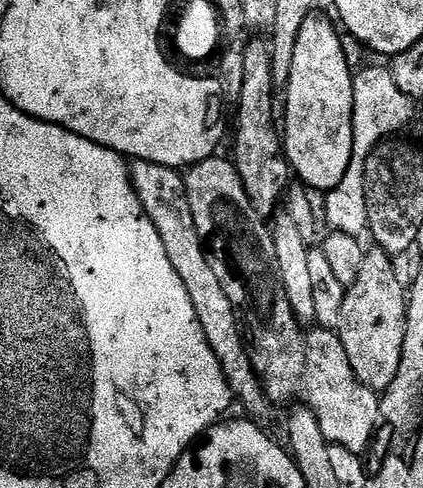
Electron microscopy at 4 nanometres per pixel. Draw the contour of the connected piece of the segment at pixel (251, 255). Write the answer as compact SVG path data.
M222 155L207 157L203 161L198 161L195 165L190 166L185 173L185 184L187 187L187 202L193 211L193 223L197 227L197 235L203 241L203 254L207 256L209 267L213 267L213 275L217 275L217 283L221 283L221 287L225 291L225 295L229 295L229 303L233 303L233 311L235 318L239 320L239 327L243 334L244 342L249 346L251 355L251 366L255 369L256 375L259 377L259 383L263 387L264 394L272 402L276 401L279 405L290 406L291 400L296 397L296 402L302 403L306 408L309 408L317 415L317 423L321 423L321 431L325 435L328 443L340 445L349 451L363 455L368 452L369 446L374 438L375 430L380 422L379 419L379 403L381 400L380 394L376 390L365 387L355 378L353 367L349 367L349 355L345 355L345 347L341 343L338 332L325 329L322 327L311 327L306 333L306 328L301 327L301 323L296 319L293 307L289 307L289 299L285 295L285 287L283 280L279 278L279 268L275 265L275 239L272 230L269 228L268 222L264 218L257 215L257 211L253 207L253 203L249 199L249 195L245 191L245 187L241 183L241 175L235 169L234 160L227 161Z

